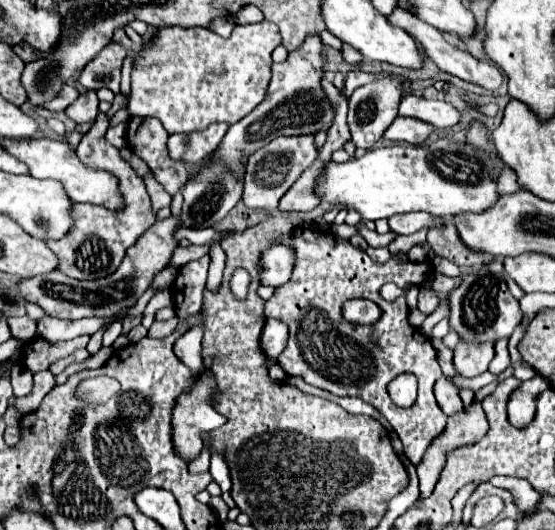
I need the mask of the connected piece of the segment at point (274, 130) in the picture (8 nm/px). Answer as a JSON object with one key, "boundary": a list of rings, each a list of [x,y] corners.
{"boundary":[[[310,35],[298,49],[294,49],[292,53],[288,53],[288,59],[284,63],[272,63],[272,79],[270,79],[270,85],[268,85],[268,93],[266,93],[266,99],[262,105],[258,105],[248,117],[240,119],[238,123],[230,125],[228,133],[224,135],[222,143],[218,145],[216,151],[212,151],[208,157],[204,157],[200,163],[196,163],[190,171],[188,177],[194,177],[194,173],[206,165],[206,163],[216,163],[220,161],[220,165],[230,171],[230,175],[234,175],[236,179],[244,179],[246,175],[246,163],[248,163],[248,157],[264,147],[266,143],[270,143],[272,139],[280,137],[280,135],[302,135],[302,133],[318,133],[320,129],[328,129],[330,123],[332,123],[332,107],[320,87],[320,77],[322,77],[322,41],[318,35]]]}

